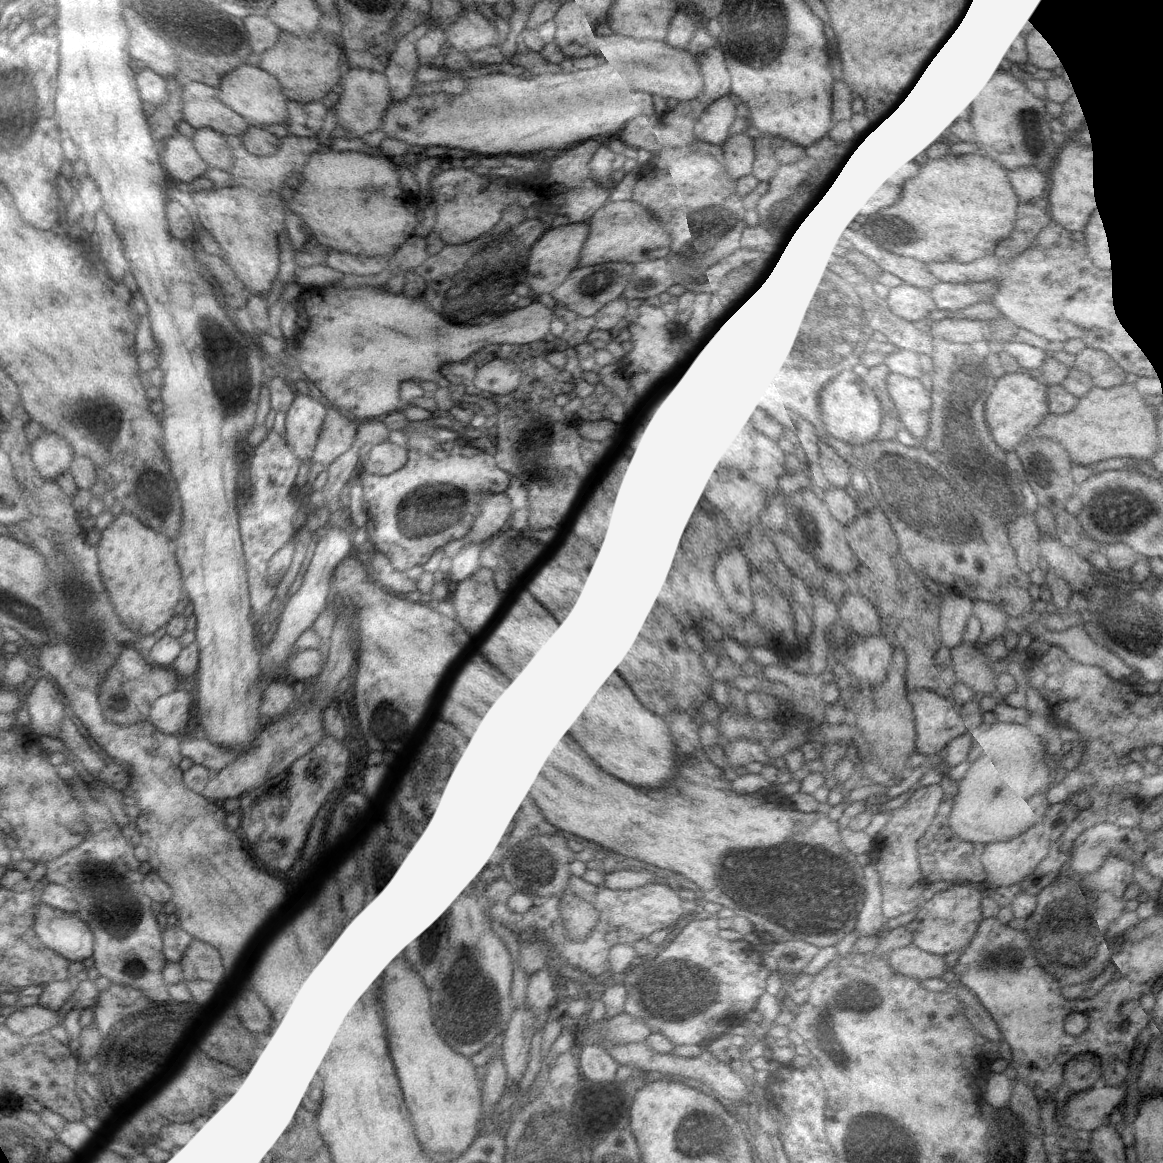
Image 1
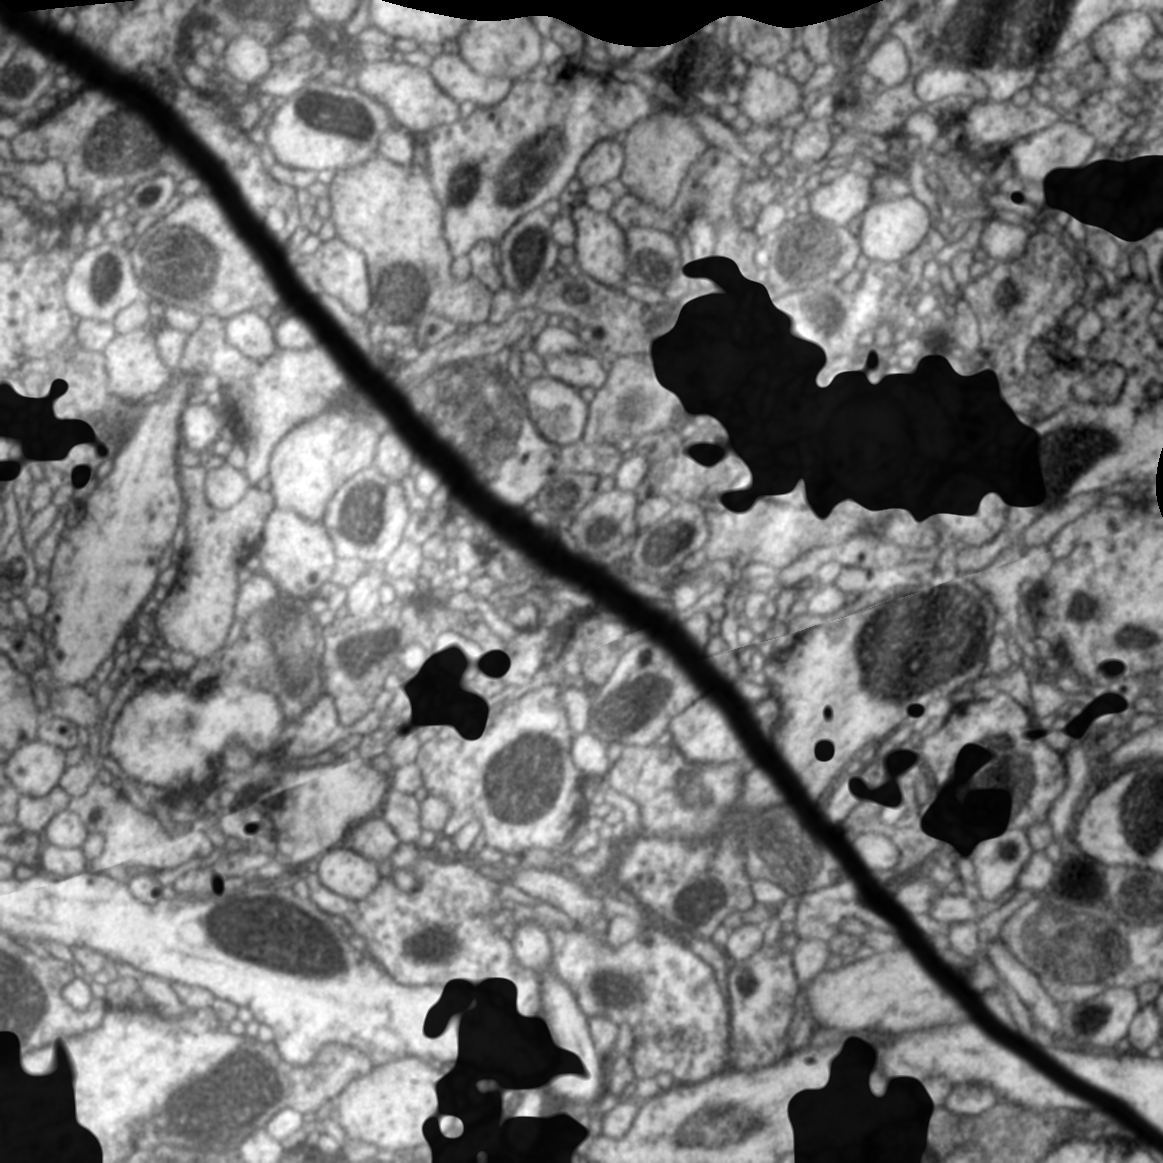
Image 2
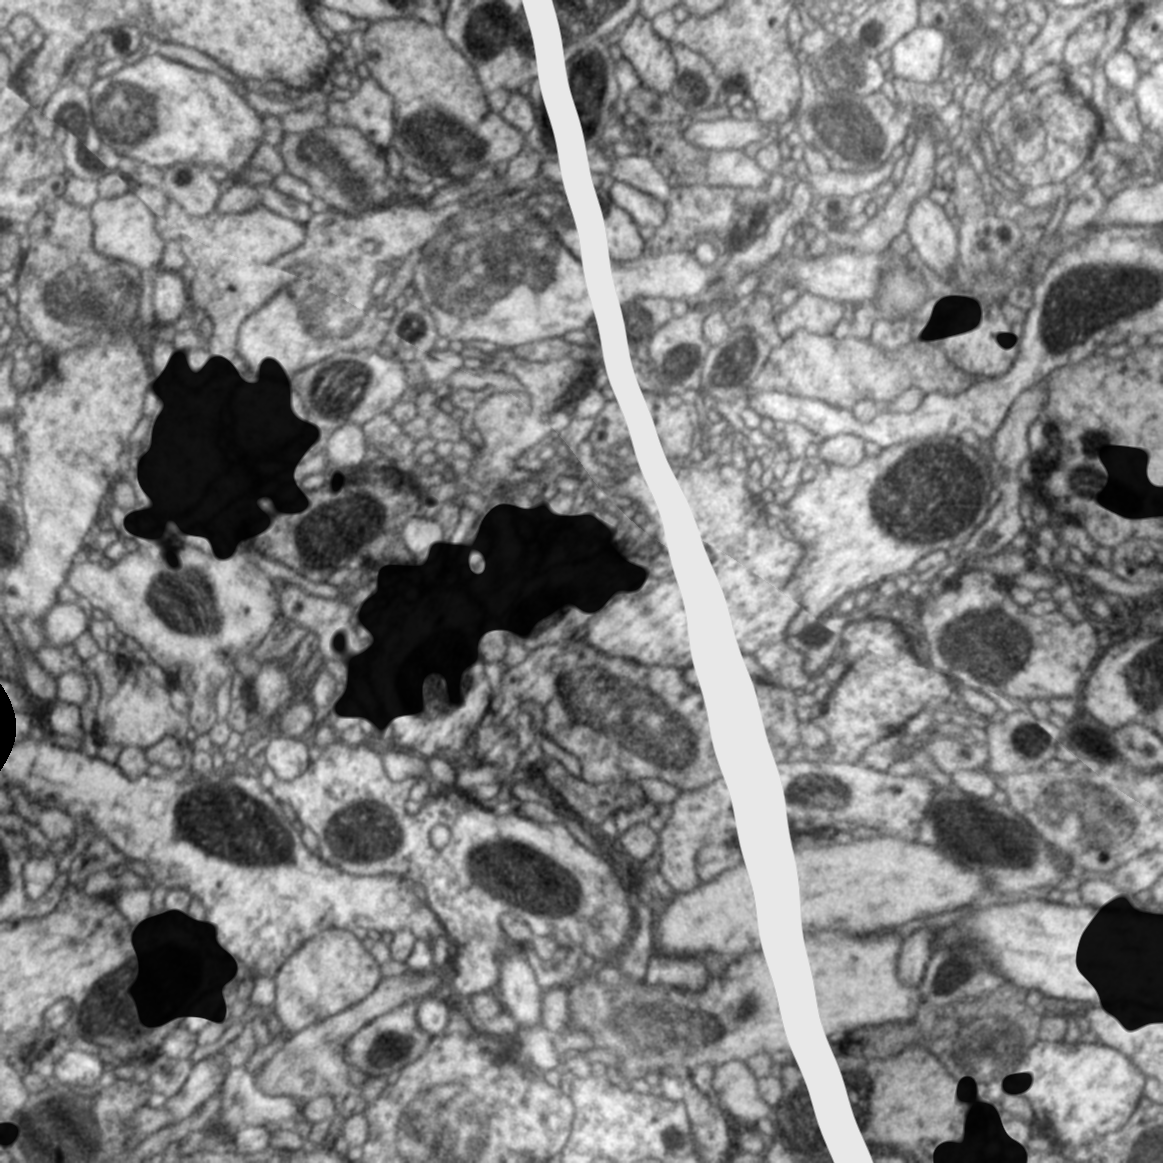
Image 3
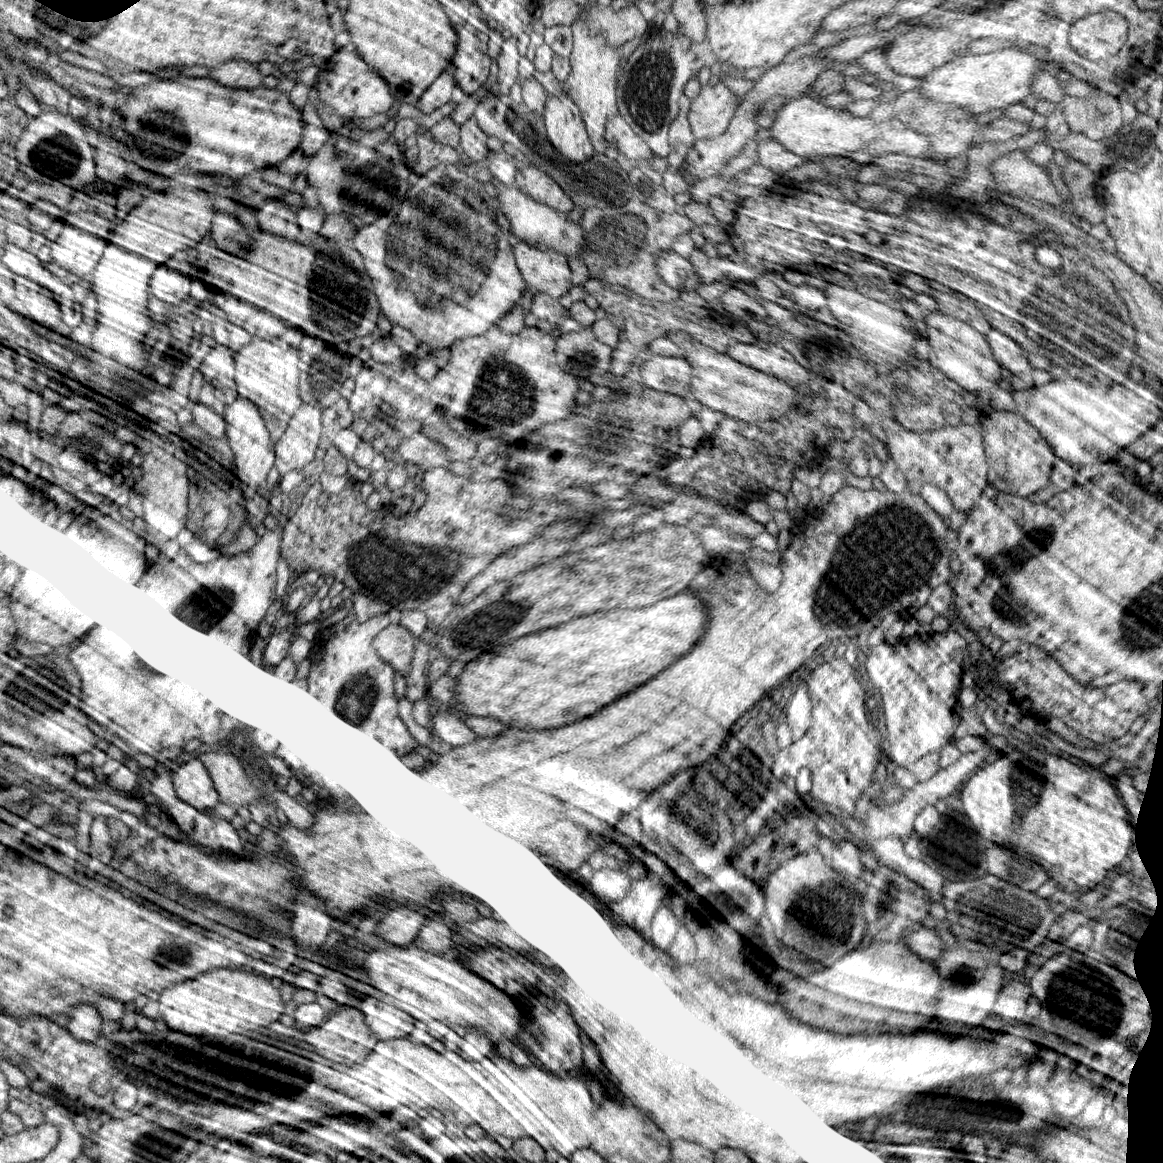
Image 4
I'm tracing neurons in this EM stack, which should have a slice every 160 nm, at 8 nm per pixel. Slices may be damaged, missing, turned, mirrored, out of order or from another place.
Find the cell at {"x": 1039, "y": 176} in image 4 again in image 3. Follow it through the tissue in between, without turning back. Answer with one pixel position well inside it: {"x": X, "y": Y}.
{"x": 1007, "y": 61}

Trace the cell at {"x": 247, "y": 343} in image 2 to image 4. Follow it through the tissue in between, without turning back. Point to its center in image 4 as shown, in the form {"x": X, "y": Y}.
{"x": 228, "y": 234}

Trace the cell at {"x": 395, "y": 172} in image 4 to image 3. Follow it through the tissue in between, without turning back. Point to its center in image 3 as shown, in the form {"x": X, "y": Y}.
{"x": 345, "y": 168}

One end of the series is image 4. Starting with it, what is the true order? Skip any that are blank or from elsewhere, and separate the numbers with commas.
4, 1, 2, 3

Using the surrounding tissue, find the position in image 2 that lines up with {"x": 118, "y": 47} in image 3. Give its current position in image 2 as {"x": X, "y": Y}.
{"x": 157, "y": 185}

